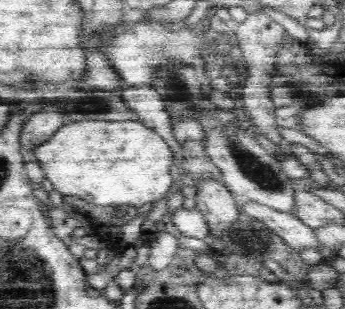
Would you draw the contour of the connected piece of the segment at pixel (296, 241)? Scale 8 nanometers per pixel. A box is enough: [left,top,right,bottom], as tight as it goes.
[241,200,316,251]

